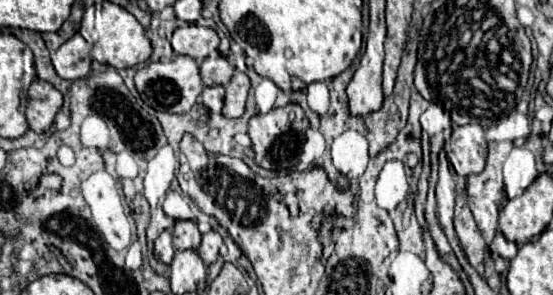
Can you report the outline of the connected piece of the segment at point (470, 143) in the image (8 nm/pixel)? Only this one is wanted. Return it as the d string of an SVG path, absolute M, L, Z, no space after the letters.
M479 124L457 126L451 136L449 160L459 176L479 174L487 158L487 140Z

